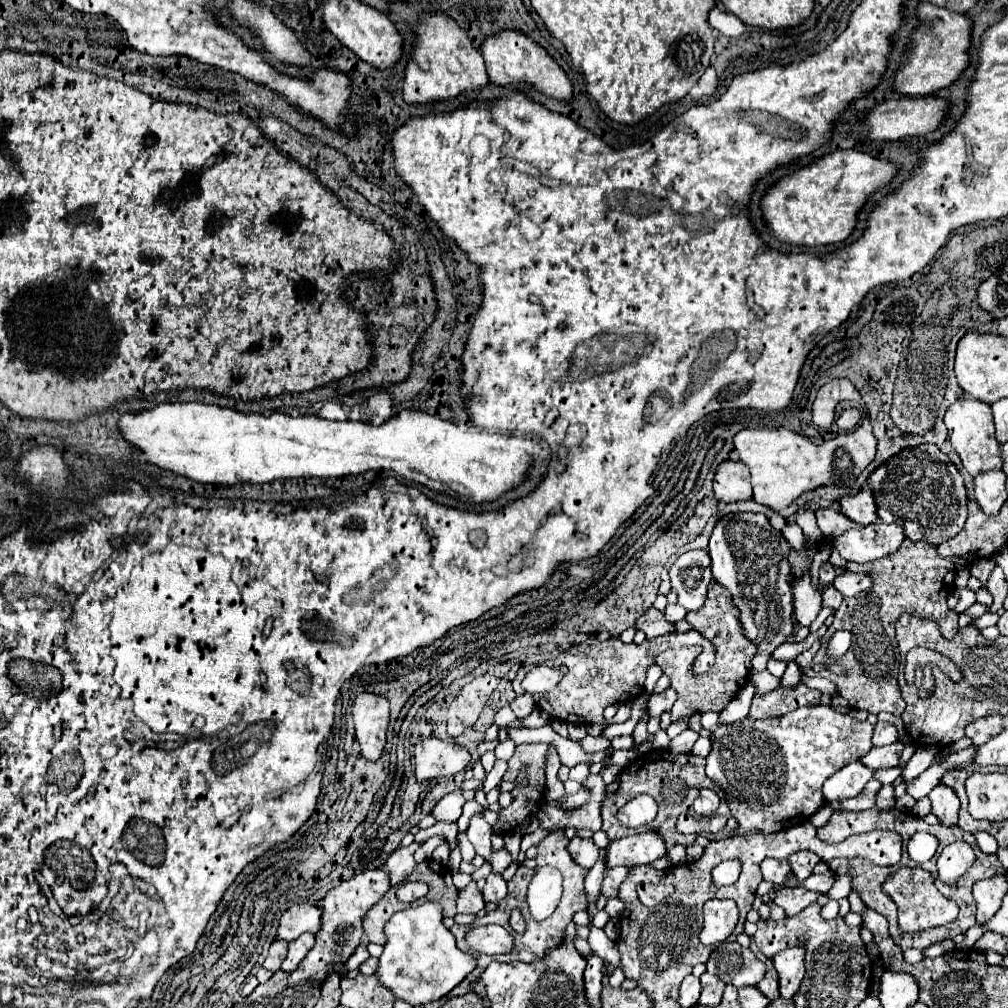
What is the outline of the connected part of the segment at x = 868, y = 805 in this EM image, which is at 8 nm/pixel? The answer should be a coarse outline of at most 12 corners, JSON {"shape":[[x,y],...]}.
{"shape":[[871,779],[857,797],[831,801],[835,811],[873,809],[883,787]]}

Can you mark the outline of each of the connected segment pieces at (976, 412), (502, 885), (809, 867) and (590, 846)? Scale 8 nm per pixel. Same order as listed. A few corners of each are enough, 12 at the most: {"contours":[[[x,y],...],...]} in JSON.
{"contours":[[[961,397],[945,411],[971,475],[1001,467],[991,405]],[[491,873],[483,887],[485,901],[507,895],[503,875]],[[808,850],[788,857],[799,882],[812,874],[820,858]],[[573,837],[567,845],[573,861],[591,869],[599,859],[593,839]]]}

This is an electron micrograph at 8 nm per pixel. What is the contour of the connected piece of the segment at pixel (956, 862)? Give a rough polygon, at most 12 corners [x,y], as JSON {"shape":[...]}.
{"shape":[[965,841],[947,845],[939,859],[939,879],[957,887],[973,867],[975,851]]}

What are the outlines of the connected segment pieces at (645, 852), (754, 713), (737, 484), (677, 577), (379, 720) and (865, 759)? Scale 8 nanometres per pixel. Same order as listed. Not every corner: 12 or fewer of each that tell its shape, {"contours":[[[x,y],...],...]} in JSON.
{"contours":[[[657,833],[611,841],[605,869],[649,865],[665,855]],[[807,685],[773,689],[751,703],[751,719],[779,717],[817,705],[819,691]],[[721,461],[713,479],[723,503],[749,499],[749,467]],[[681,553],[669,569],[677,603],[697,611],[707,597],[711,557]],[[361,693],[353,705],[361,755],[383,753],[389,701]],[[901,741],[871,747],[861,763],[873,771],[889,769],[899,763]]]}

